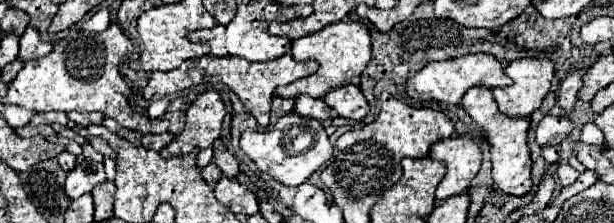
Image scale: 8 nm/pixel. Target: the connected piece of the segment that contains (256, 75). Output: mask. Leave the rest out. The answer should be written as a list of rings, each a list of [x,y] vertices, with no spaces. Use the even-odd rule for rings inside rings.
[[[289,53],[279,57],[279,59],[273,59],[273,61],[267,61],[267,63],[249,63],[247,59],[243,57],[213,57],[213,55],[207,55],[203,59],[199,59],[199,65],[201,65],[201,71],[203,71],[203,79],[205,81],[211,81],[211,83],[225,83],[231,91],[235,91],[241,99],[241,103],[247,107],[247,111],[257,119],[257,123],[261,127],[267,127],[269,125],[269,113],[271,113],[271,99],[273,99],[273,91],[275,87],[279,85],[289,85],[305,75],[311,75],[313,71],[319,69],[317,61],[307,61],[307,63],[301,63],[301,61],[295,61]]]

